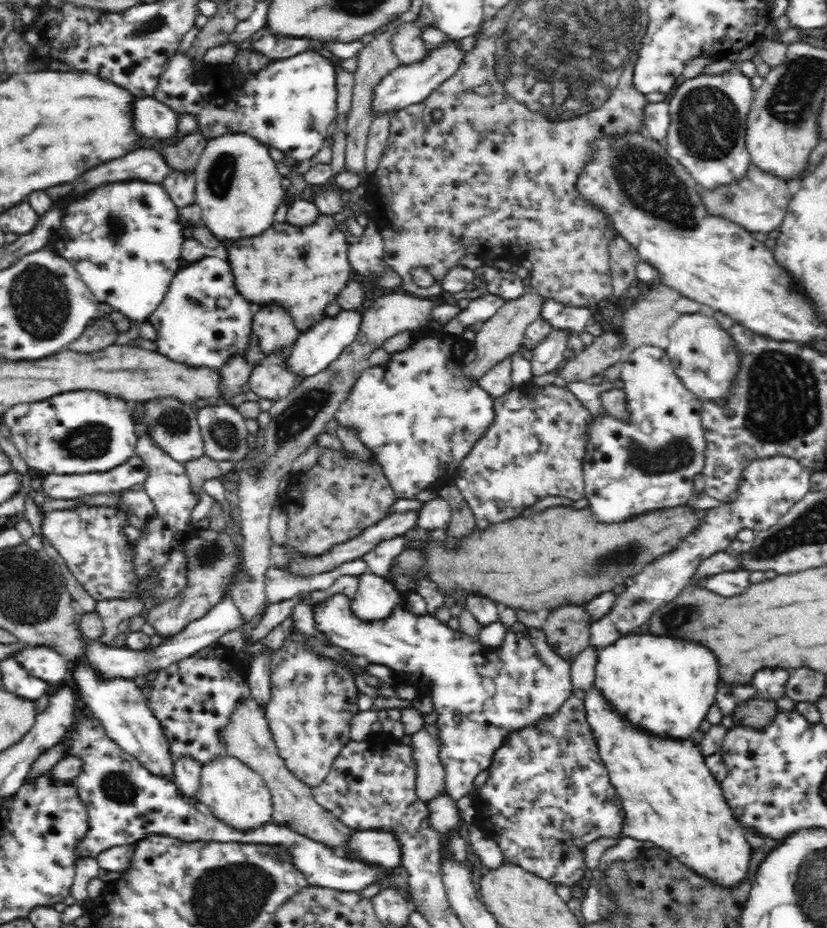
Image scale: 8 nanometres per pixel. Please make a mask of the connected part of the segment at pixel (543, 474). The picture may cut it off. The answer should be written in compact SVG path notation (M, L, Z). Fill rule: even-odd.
M556 384L536 389L513 388L506 395L494 397L494 420L486 431L474 441L470 454L456 470L456 486L468 505L472 507L478 526L484 528L506 518L520 517L523 509L536 504L546 496L562 496L577 501L585 497L583 460L586 454L586 426L592 414L577 400L570 390Z

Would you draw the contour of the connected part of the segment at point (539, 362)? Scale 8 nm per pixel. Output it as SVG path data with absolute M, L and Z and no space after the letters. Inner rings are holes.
M552 330L552 332L532 350L531 371L533 376L544 376L558 368L565 360L568 330Z

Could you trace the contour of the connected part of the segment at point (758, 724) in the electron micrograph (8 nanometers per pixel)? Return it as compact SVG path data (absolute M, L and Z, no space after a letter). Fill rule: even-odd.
M756 696L753 699L742 701L738 704L733 710L731 717L736 726L750 725L760 729L772 720L772 717L778 710L776 701Z

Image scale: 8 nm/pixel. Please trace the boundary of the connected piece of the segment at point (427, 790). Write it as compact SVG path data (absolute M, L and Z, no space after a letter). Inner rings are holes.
M436 723L424 725L418 732L411 734L411 747L418 767L418 796L427 802L442 796L446 792L446 771L440 756L440 727Z

